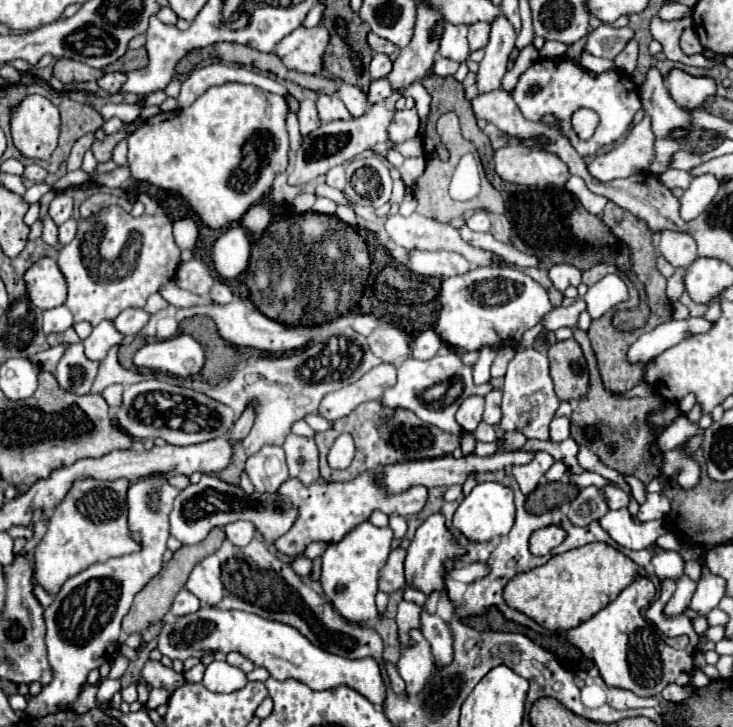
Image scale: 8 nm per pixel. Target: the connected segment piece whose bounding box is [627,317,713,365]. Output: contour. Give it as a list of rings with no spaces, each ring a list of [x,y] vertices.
[[[689,317],[689,319],[671,319],[667,323],[657,325],[655,329],[643,333],[627,351],[627,361],[631,365],[637,363],[649,363],[651,359],[655,359],[661,351],[667,351],[669,347],[681,343],[683,339],[687,339],[689,335],[697,335],[697,333],[705,333],[709,331],[713,323],[705,321],[703,317]]]

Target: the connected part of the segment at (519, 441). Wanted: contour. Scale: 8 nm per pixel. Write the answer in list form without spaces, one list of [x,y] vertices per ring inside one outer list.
[[[511,431],[511,433],[505,433],[504,435],[497,437],[503,439],[503,445],[499,446],[499,450],[503,449],[520,449],[525,445],[525,441],[527,441],[527,437],[521,433],[521,431]]]

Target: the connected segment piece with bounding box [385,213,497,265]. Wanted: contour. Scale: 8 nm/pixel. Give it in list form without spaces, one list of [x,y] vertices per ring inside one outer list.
[[[399,213],[395,215],[389,215],[387,221],[385,221],[385,229],[389,233],[389,237],[399,243],[401,247],[405,249],[413,249],[413,247],[421,247],[421,249],[447,249],[447,251],[455,251],[455,253],[461,253],[467,261],[471,261],[473,265],[497,265],[497,257],[491,255],[489,251],[483,251],[483,249],[475,249],[471,245],[467,245],[465,241],[461,241],[459,237],[459,231],[447,223],[441,223],[433,217],[425,217],[425,215],[419,215],[419,213],[413,213],[409,217],[403,217]]]

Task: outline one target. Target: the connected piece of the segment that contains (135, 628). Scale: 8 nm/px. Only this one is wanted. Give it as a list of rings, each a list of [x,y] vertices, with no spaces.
[[[215,527],[215,529],[207,535],[207,539],[203,539],[201,543],[197,543],[197,545],[183,545],[179,551],[175,551],[173,559],[163,565],[161,573],[159,573],[155,579],[151,579],[151,581],[147,583],[147,587],[141,589],[141,591],[135,595],[135,601],[133,601],[133,607],[131,607],[129,615],[123,619],[123,631],[125,631],[127,635],[131,635],[131,633],[141,633],[141,631],[145,631],[151,623],[161,621],[161,619],[165,617],[165,613],[171,609],[175,595],[185,587],[185,583],[187,583],[189,573],[193,571],[193,567],[195,567],[201,559],[205,559],[207,555],[215,553],[215,551],[221,547],[223,541],[225,541],[225,533],[223,533],[219,527]]]

